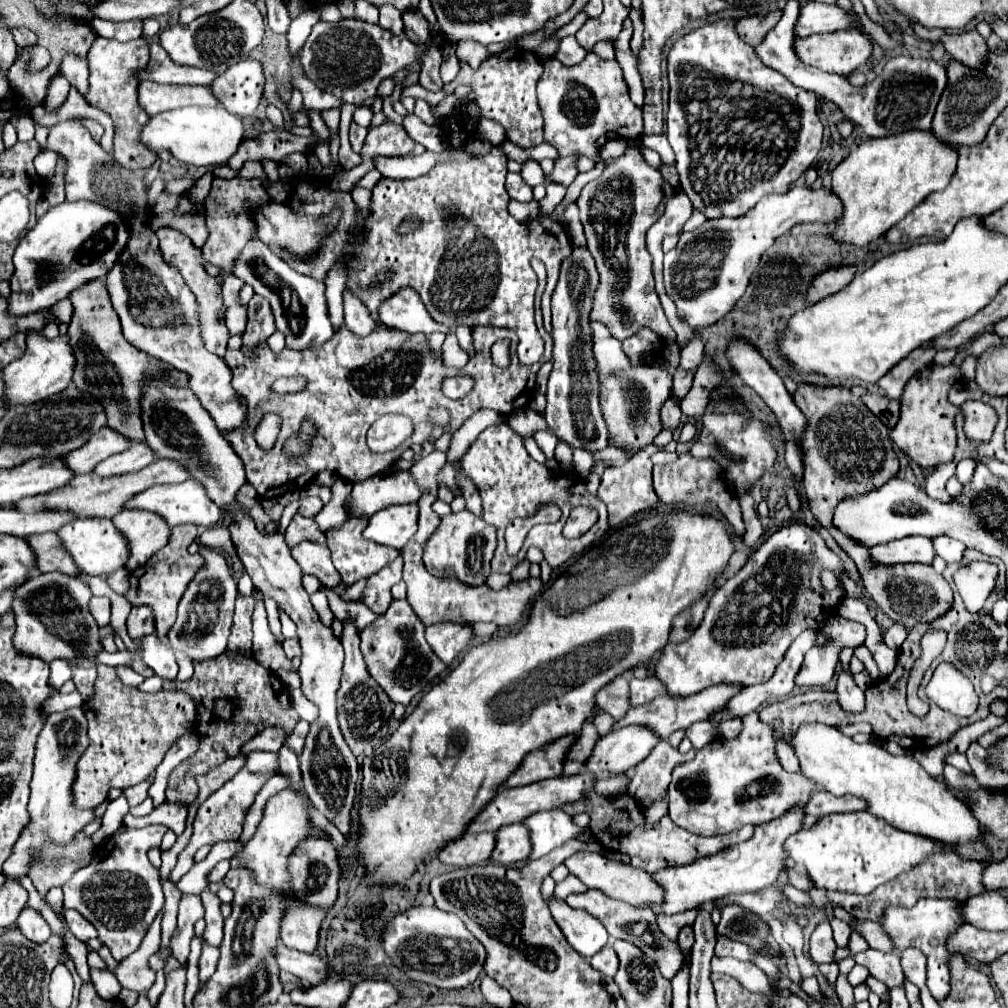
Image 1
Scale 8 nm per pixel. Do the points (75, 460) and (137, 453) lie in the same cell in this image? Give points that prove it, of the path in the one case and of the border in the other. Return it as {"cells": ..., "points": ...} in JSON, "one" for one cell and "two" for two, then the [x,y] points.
{"cells":"two","points":[[94,471],[94,468],[102,460],[127,450],[135,443]]}

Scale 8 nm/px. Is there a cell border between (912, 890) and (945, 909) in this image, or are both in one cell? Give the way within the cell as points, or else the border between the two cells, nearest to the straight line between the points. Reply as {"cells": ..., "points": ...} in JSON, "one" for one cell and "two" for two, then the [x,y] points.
{"cells":"two","points":[[881,924],[883,922],[883,915],[885,915],[887,907],[890,906],[911,908],[919,899],[924,898],[949,898],[963,901]]}

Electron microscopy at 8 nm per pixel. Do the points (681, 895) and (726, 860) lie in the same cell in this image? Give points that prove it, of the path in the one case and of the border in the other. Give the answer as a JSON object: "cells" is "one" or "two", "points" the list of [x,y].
{"cells":"one","points":[[698,878]]}

